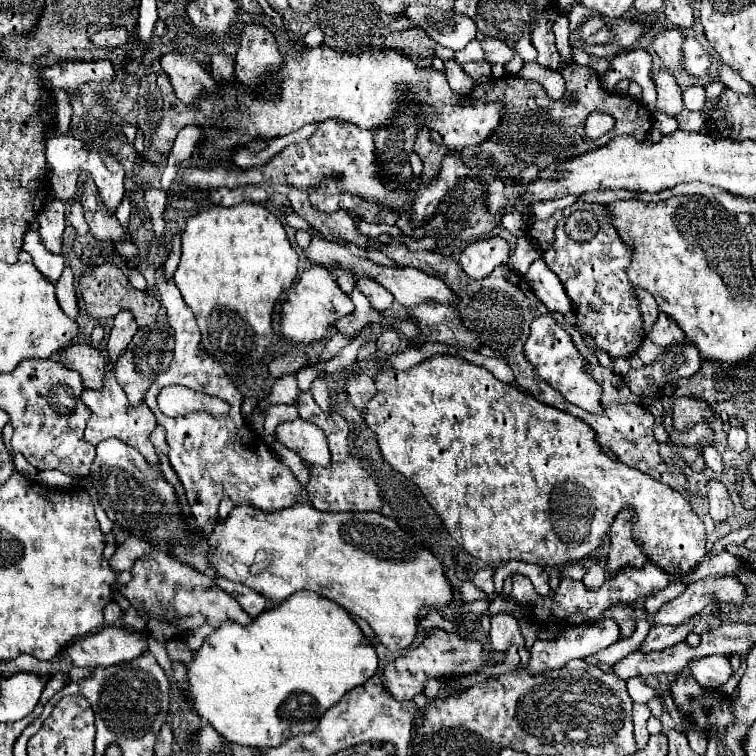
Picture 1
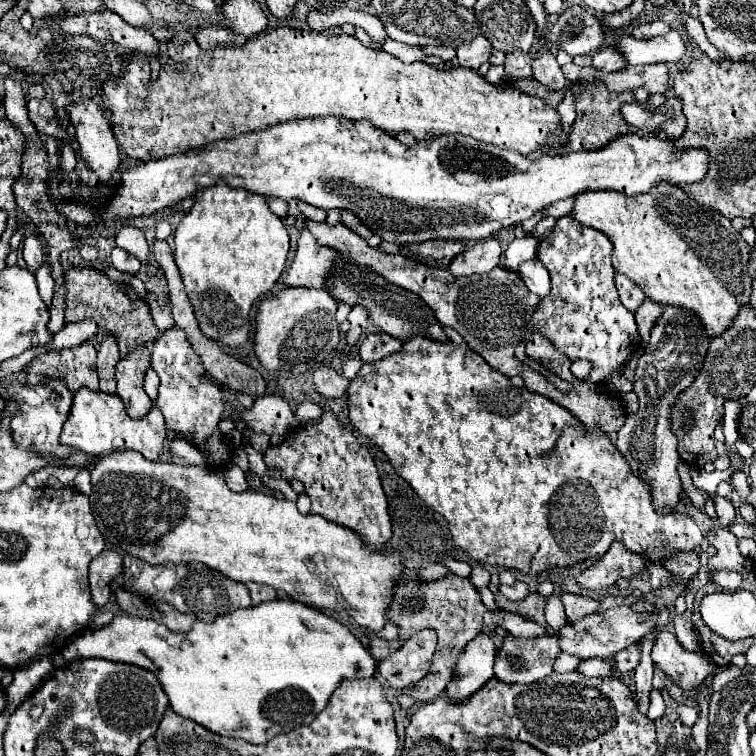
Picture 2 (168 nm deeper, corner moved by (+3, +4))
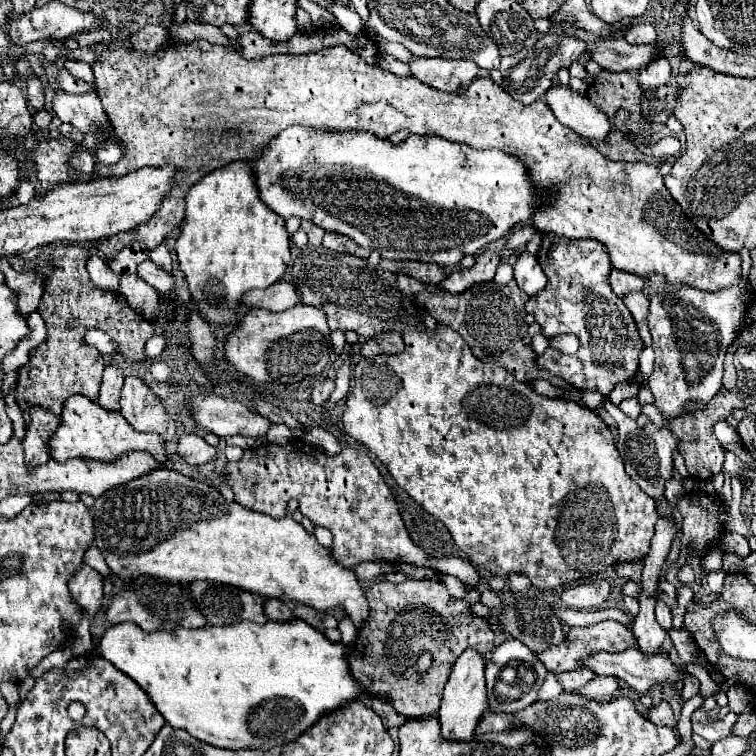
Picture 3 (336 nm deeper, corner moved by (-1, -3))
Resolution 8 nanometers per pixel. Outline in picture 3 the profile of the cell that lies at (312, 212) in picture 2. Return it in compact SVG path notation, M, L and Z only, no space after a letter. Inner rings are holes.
M303 220L303 222L301 222L301 228L307 232L307 236L309 236L309 244L319 246L319 244L323 242L323 234L325 234L325 230L319 228L317 224L313 224L313 222L309 222L309 220Z

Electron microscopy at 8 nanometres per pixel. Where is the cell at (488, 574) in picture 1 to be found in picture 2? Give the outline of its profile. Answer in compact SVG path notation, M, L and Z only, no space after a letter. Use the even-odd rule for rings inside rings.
M445 575L443 579L425 581L425 583L411 581L411 579L399 581L393 589L393 601L391 601L389 613L385 617L387 617L387 621L393 621L399 627L401 641L407 641L413 633L419 633L421 629L435 629L437 631L439 641L437 641L437 649L433 655L433 669L429 669L429 673L421 681L403 689L403 693L413 697L413 701L417 705L425 705L425 703L431 703L437 697L441 697L441 693L445 691L445 687L453 675L455 661L459 659L467 641L471 641L479 633L483 633L485 629L503 627L513 637L525 637L525 639L545 635L543 625L539 625L535 621L525 621L523 617L509 615L509 613L489 611L483 605L483 601L481 601L477 589L471 585L471 581L457 577L457 575Z

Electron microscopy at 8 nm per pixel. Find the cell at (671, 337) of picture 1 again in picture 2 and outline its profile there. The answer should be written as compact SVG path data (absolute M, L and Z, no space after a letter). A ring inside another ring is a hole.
M645 299L645 301L641 303L641 309L635 311L637 329L639 329L639 335L641 335L641 341L643 341L643 343L649 341L649 331L651 331L651 327L655 325L655 321L659 319L661 311L663 311L663 307L657 305L657 303L651 301L651 299Z

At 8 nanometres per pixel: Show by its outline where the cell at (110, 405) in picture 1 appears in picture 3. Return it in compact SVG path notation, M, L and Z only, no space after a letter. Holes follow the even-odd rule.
M75 394L65 402L61 424L55 436L49 440L49 446L51 446L53 460L59 460L59 462L65 462L69 458L91 458L91 460L113 462L121 454L131 452L131 450L145 450L159 464L167 460L165 440L159 434L139 434L127 424L127 420L119 412L109 412L101 408L97 402L91 402L89 398L81 394Z

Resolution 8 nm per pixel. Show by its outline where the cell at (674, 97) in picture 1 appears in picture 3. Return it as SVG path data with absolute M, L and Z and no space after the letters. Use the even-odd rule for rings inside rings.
M667 58L655 60L655 64L649 64L649 68L641 68L639 72L639 86L641 90L655 90L659 86L665 86L671 76L671 66Z

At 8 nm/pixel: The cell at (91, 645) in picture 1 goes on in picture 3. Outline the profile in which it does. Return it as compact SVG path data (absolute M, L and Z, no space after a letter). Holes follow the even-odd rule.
M293 618L289 622L271 622L271 620L267 620L265 624L239 622L239 624L233 624L233 626L207 626L207 628L199 628L199 630L177 628L173 632L167 632L167 630L145 632L137 624L125 622L125 624L111 626L103 634L103 638L101 638L99 646L97 646L97 654L103 656L105 660L109 660L115 668L119 668L121 672L125 672L127 676L131 676L137 684L141 684L141 688L145 692L149 692L153 704L157 704L157 710L165 716L165 720L173 728L183 728L183 730L191 732L191 736L195 736L201 742L213 744L217 748L229 748L229 750L241 750L241 748L271 750L277 744L293 742L297 736L301 736L301 732L305 732L321 716L325 716L327 712L333 712L333 710L341 708L341 704L349 704L349 702L357 700L357 696L361 692L365 692L365 688L355 680L355 676L351 676L351 670L349 670L349 664L347 664L347 648L345 648L345 644L343 642L331 642L323 632L319 632L317 628L313 628L311 624L307 624L301 618Z

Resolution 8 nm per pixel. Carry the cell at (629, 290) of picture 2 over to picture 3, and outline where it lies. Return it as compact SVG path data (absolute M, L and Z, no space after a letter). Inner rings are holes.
M613 270L609 276L611 288L619 298L625 298L629 292L641 292L643 290L643 280L637 276L631 276L629 272L621 272L621 270Z

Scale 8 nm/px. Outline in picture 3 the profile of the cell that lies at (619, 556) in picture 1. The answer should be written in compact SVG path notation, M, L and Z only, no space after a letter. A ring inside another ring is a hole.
M607 580L593 584L577 584L577 586L569 586L559 598L563 600L563 604L567 604L573 610L591 610L607 600L609 588L611 586Z

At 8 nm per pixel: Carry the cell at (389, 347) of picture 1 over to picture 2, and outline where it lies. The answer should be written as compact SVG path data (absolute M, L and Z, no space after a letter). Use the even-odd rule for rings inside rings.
M379 331L379 333L371 333L363 339L363 343L359 345L359 355L363 361L377 361L391 353L397 353L399 349L401 349L401 341Z

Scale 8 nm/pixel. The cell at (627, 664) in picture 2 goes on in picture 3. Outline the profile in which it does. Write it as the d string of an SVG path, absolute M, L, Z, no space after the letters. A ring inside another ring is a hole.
M595 676L595 680L585 684L585 688L579 688L577 692L585 694L589 698L607 702L607 700L611 700L615 696L617 688L619 688L619 680L617 678L613 678L613 676Z

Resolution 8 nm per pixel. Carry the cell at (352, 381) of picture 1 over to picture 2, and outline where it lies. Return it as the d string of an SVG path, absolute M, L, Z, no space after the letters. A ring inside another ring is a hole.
M319 367L313 373L313 383L315 383L315 391L321 393L323 397L345 397L347 395L347 387L349 387L349 379L345 379L339 371L331 369L331 367Z

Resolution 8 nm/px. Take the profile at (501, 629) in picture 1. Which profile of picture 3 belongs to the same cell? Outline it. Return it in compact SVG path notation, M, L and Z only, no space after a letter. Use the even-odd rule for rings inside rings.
M467 648L451 668L449 680L445 684L441 708L439 708L439 722L441 734L447 740L469 740L473 738L475 726L487 710L487 686L485 686L485 658L475 648Z

